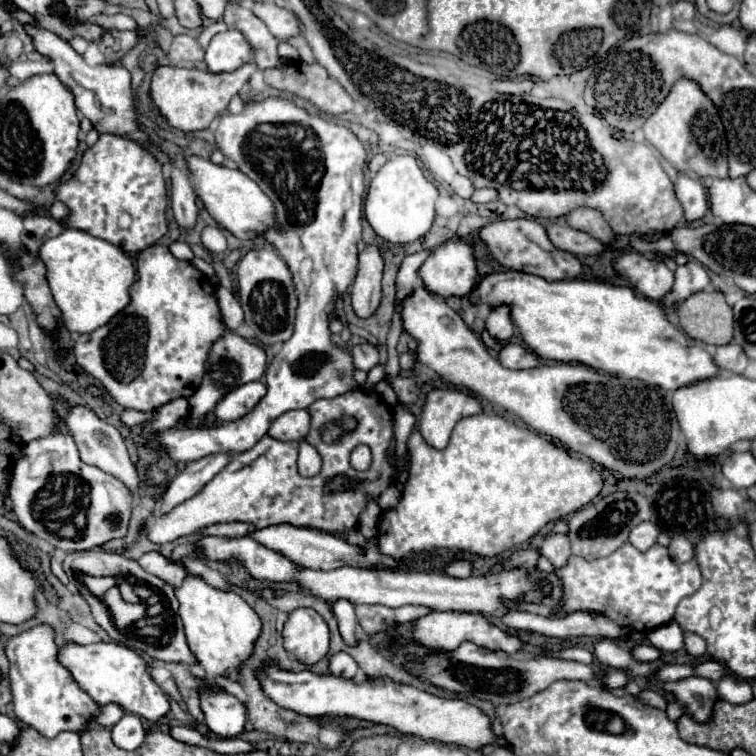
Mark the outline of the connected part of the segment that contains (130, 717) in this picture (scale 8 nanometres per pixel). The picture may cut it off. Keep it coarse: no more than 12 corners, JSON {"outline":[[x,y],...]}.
{"outline":[[124,714],[112,728],[122,750],[136,750],[146,730],[136,714]]}

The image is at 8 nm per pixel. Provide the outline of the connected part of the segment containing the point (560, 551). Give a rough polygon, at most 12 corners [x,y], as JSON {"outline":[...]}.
{"outline":[[566,534],[544,538],[540,554],[556,568],[572,556]]}

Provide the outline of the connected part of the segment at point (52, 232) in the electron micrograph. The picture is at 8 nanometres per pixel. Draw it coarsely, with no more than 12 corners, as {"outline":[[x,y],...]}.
{"outline":[[42,214],[24,218],[22,244],[32,256],[64,226]]}

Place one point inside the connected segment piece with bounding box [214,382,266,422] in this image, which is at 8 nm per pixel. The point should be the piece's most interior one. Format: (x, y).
(242, 400)

